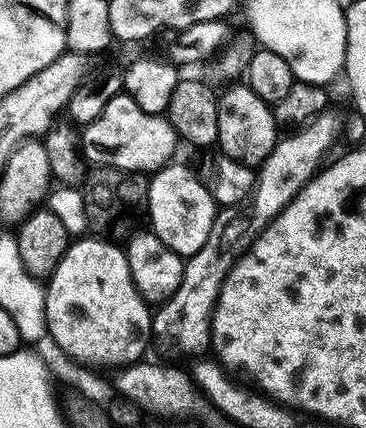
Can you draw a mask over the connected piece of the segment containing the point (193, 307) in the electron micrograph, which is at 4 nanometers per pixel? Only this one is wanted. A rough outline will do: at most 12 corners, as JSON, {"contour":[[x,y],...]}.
{"contour":[[326,109],[278,138],[249,216],[221,207],[153,315],[165,355],[201,357],[225,274],[341,135]]}

